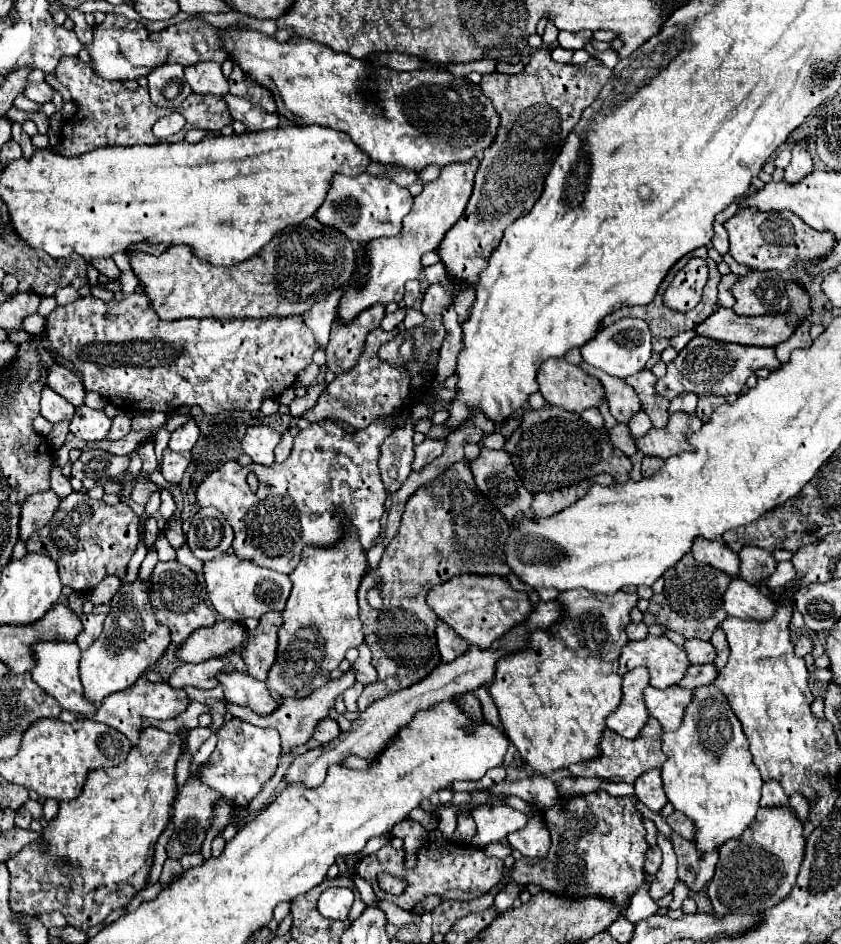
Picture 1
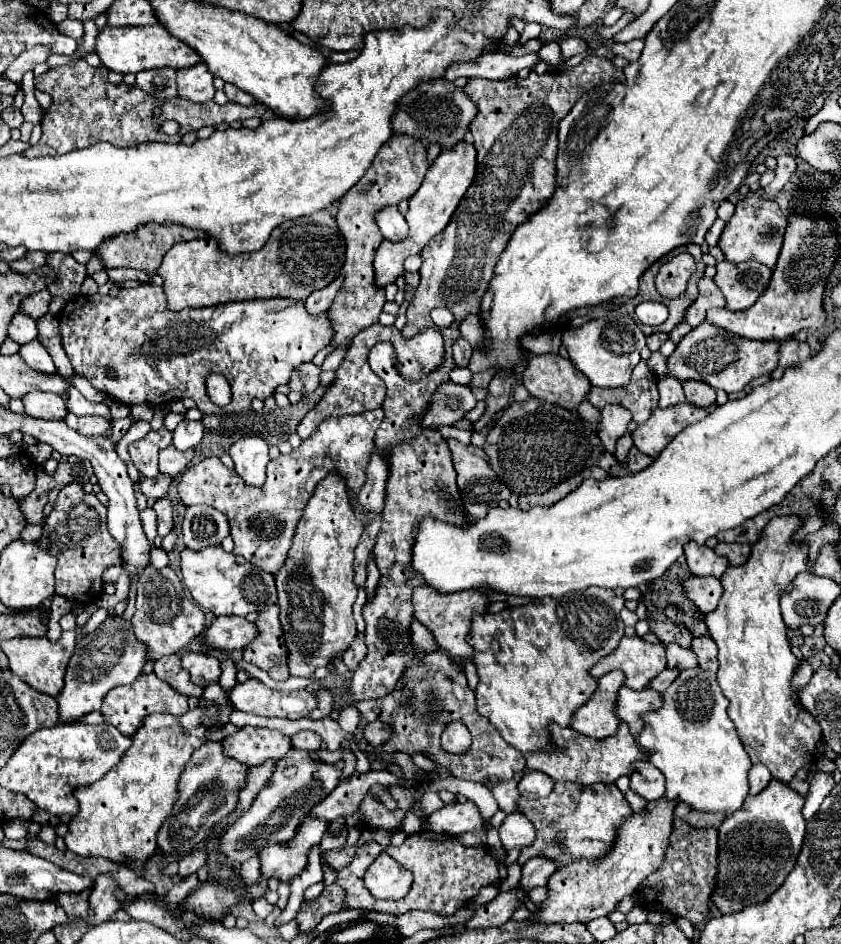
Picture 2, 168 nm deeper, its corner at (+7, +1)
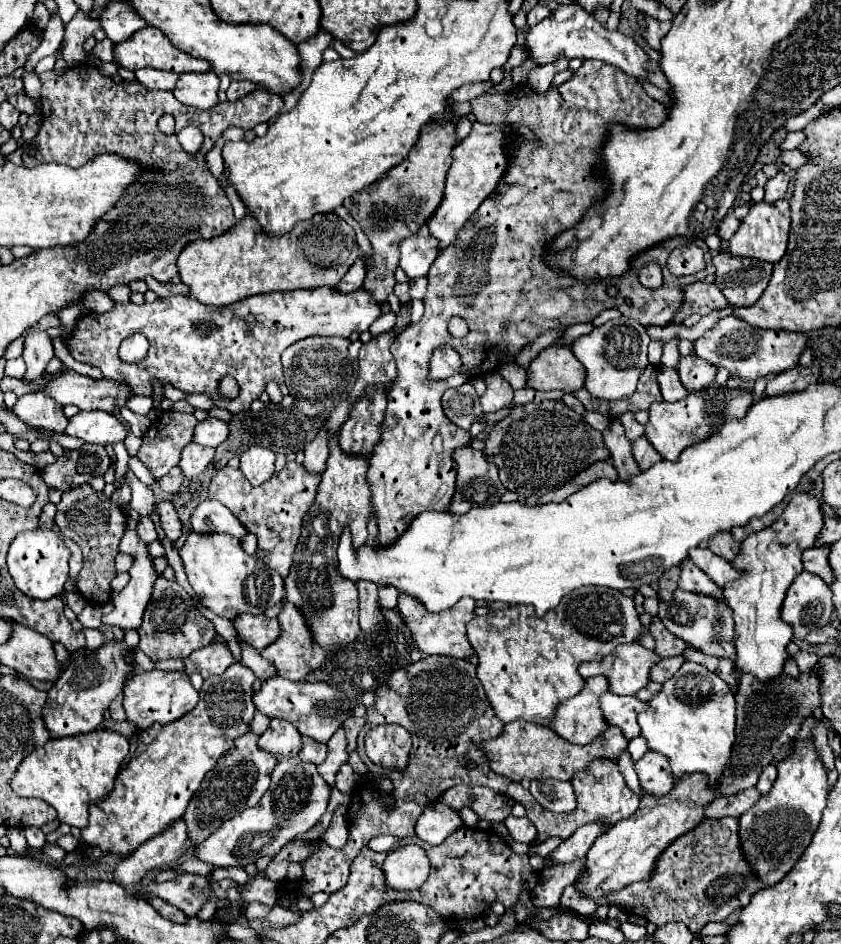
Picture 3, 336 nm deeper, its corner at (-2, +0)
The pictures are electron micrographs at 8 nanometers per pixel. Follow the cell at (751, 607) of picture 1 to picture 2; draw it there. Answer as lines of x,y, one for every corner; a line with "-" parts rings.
690,577
686,579
686,593
702,613
710,613
722,597
722,583
716,577

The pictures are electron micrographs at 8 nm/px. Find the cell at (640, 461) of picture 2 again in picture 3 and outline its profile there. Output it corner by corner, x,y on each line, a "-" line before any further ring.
641,436
641,438
637,438
633,442
633,456
635,456
637,464
641,466
641,470
649,470
653,464
663,460
659,456
659,452
653,448
653,444
645,436

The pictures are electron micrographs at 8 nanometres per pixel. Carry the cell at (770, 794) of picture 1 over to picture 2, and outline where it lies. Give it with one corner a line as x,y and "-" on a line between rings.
752,765
752,769
750,769
750,795
762,793
768,787
770,779
772,779
772,775
764,765

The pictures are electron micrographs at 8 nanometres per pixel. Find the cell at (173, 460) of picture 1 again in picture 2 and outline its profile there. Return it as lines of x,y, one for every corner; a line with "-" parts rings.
172,445
160,451
160,473
178,477
182,471
186,471
186,467
190,465
194,457
194,451
178,451

